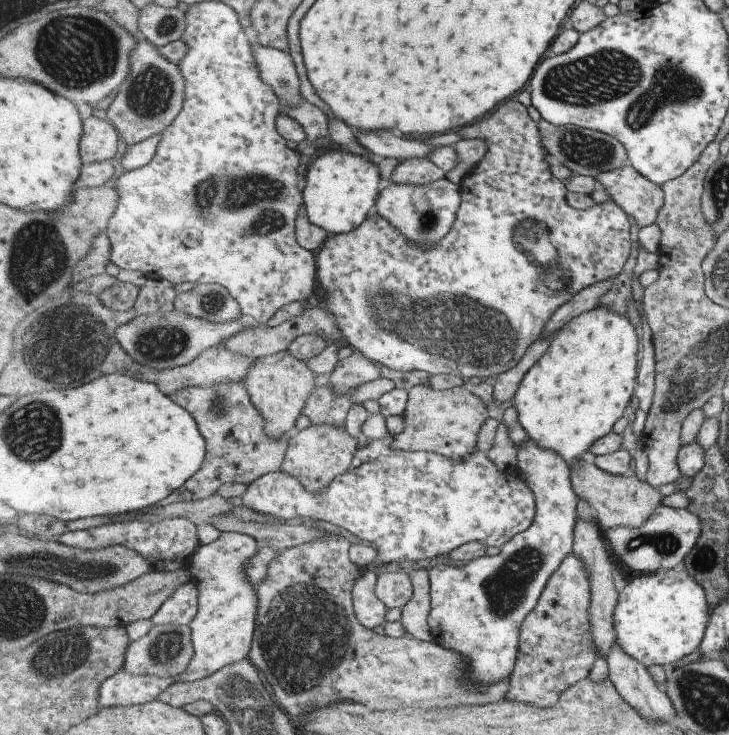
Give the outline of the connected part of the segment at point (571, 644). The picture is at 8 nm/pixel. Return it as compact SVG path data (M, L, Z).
M571 553L552 574L539 604L522 626L517 666L510 676L507 701L554 707L562 694L591 674L597 647L590 623L593 584L586 563Z

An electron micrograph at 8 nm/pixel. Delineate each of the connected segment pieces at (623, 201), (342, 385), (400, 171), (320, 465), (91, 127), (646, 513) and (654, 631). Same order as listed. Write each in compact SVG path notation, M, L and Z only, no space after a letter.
M628 163L621 168L602 172L596 180L611 200L632 216L638 229L657 222L666 202L665 190L643 176L633 165Z
M355 351L353 355L337 363L327 380L337 395L349 395L362 384L377 380L379 376L381 372L373 361Z
M429 157L414 158L399 162L394 168L391 182L399 184L428 185L444 179L447 172Z
M313 425L295 432L290 440L281 472L298 479L313 495L323 493L340 474L346 473L359 447L346 425Z
M88 117L84 120L81 145L83 163L115 160L115 154L119 152L119 131L109 120Z
M585 458L585 460L579 461L576 467L570 469L570 477L572 478L572 485L574 486L574 491L578 494L578 498L584 499L594 508L594 520L603 530L614 529L618 526L629 528L642 527L643 524L652 517L655 510L663 506L662 500L665 497L661 496L661 494L655 490L655 487L652 487L643 480L639 482L634 476L614 475L601 470L592 458Z
M685 568L681 571L671 569L646 575L635 576L623 584L618 596L618 605L614 614L616 642L622 646L631 658L643 663L643 666L659 664L666 668L671 662L681 660L683 656L699 650L706 638L710 625L710 604L702 584Z

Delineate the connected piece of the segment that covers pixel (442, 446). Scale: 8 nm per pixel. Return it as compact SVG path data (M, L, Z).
M419 384L409 390L409 401L403 416L405 428L396 436L393 446L402 451L427 451L455 459L474 453L482 426L489 418L486 402L471 388L457 386L439 390L431 385Z

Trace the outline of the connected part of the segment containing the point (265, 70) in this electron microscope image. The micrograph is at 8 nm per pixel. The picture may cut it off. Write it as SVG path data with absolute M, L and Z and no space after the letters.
M255 43L253 52L262 79L278 94L281 105L294 109L305 101L291 52Z

